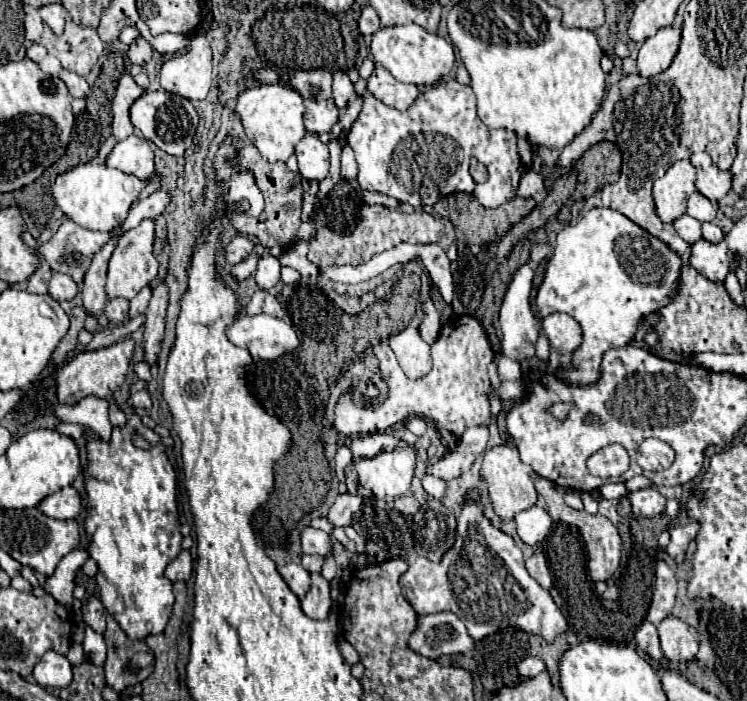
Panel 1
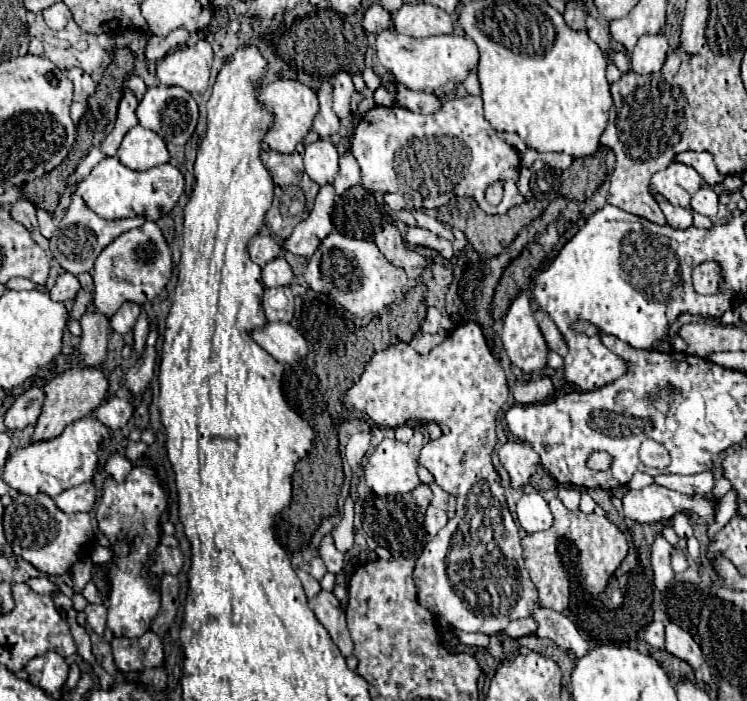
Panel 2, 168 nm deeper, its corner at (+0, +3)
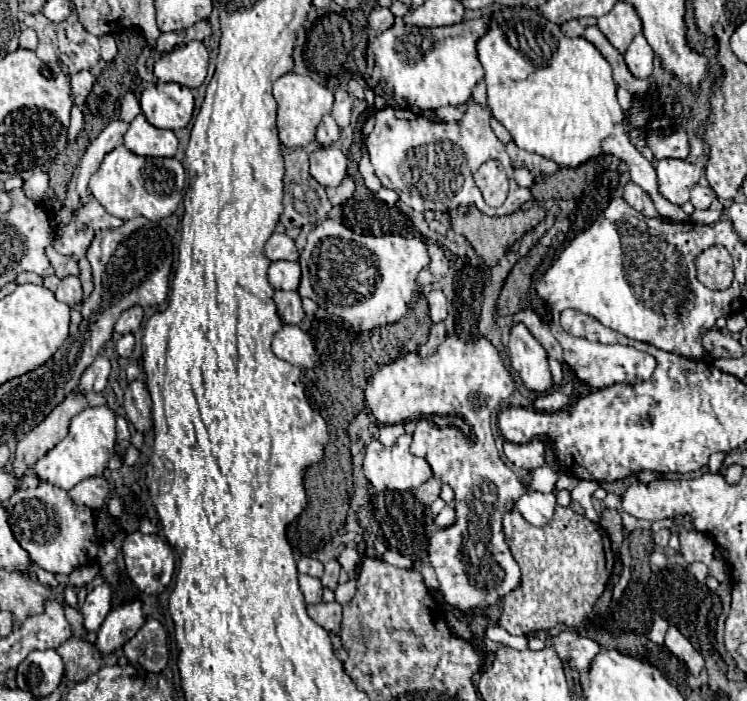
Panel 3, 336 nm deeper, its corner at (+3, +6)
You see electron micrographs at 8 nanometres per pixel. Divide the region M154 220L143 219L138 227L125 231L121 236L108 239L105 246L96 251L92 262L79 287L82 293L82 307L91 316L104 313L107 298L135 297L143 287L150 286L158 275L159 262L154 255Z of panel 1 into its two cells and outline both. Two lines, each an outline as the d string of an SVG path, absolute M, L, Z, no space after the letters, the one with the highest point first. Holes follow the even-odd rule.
M143 219L138 227L119 236L117 246L109 259L105 291L108 298L135 297L143 287L150 286L158 275L159 262L154 255L154 220Z
M119 236L108 239L105 246L96 251L92 262L84 275L83 282L79 287L82 293L82 307L91 316L99 316L104 313L106 299L105 291L109 259L117 246Z

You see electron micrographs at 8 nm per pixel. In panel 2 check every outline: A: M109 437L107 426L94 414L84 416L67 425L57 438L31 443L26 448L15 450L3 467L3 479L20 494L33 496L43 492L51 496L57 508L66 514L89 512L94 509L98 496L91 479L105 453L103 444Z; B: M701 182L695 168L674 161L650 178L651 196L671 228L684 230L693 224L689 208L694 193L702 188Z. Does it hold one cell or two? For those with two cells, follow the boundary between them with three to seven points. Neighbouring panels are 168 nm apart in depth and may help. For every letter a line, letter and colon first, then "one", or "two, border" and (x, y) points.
A: two, border (90, 481), (68, 487), (53, 498)
B: two, border (650, 191), (652, 190), (660, 194), (674, 205), (688, 209)

